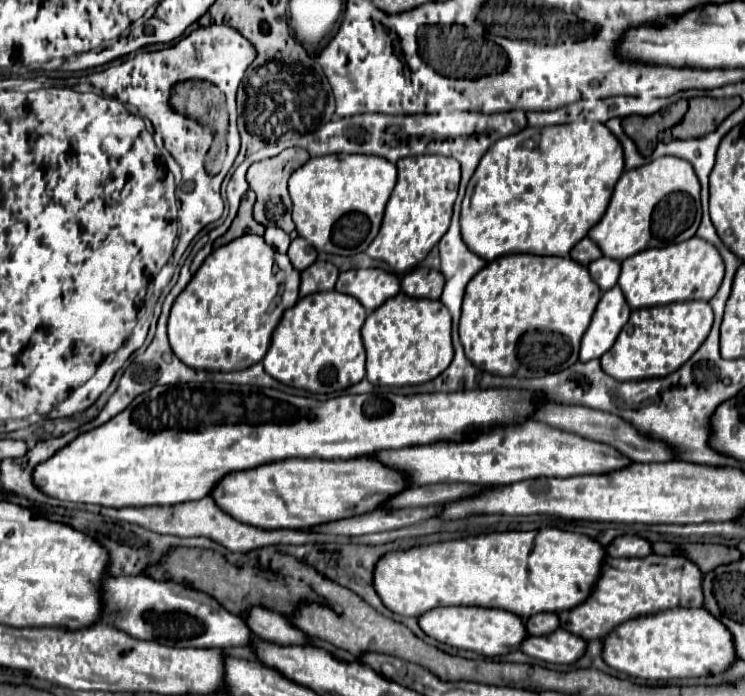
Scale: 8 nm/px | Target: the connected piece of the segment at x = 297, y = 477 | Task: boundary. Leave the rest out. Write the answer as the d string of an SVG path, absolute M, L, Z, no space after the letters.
M371 458L353 460L277 460L259 468L225 474L211 490L215 504L235 520L261 528L311 528L323 522L349 518L375 510L383 498L397 494L405 482Z

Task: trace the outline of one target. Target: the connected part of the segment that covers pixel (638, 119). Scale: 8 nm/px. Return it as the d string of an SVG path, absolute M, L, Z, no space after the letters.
M679 100L651 116L627 116L621 120L621 124L625 134L637 144L641 156L649 158L657 146L659 132L679 124L685 112L687 112L687 100Z

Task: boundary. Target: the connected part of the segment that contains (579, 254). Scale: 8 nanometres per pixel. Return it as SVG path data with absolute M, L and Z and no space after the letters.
M583 238L581 242L575 244L575 248L571 250L571 258L583 266L587 266L589 262L593 262L595 258L601 258L601 250L595 246L595 242L591 242L589 238Z

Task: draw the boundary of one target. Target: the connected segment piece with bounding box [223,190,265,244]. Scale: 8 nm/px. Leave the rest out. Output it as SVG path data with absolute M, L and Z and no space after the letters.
M247 190L245 196L243 196L243 200L241 200L241 206L239 206L239 212L237 212L237 216L233 220L231 230L223 236L223 244L227 244L229 240L233 240L237 236L237 232L263 236L265 226L261 226L259 222L253 220L253 204L255 204L255 192L253 190Z

